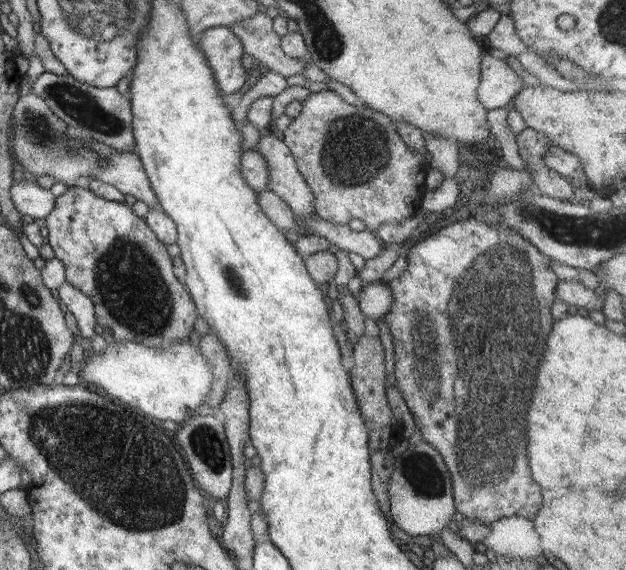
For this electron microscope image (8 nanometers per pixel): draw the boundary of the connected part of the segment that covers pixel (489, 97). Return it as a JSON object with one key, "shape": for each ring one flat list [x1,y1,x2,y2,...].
{"shape":[[482,54,479,85,476,92,477,101,486,110,506,106,522,87,521,78,506,65,501,55]]}

